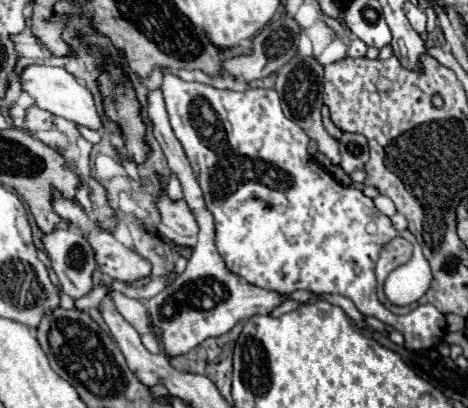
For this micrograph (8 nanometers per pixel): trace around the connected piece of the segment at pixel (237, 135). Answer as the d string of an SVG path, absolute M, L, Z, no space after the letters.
M165 72L161 92L165 96L171 128L199 178L207 208L215 216L215 244L231 272L255 286L281 294L311 290L315 294L347 296L365 316L375 316L399 330L405 336L405 346L411 350L431 348L443 338L443 314L435 306L423 304L409 314L393 314L379 304L375 264L381 248L399 232L393 228L391 220L375 208L369 196L357 188L339 184L317 160L313 160L307 152L309 136L283 114L275 90L219 90L209 84L183 82L175 74Z

